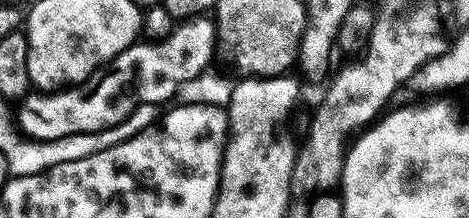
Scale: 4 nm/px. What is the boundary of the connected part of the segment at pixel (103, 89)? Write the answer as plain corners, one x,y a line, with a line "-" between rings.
199,16
175,25
170,37
154,43
142,40
120,52
91,78
57,92
31,92
21,99
16,122
22,134
42,141
72,136
74,133
95,133
120,124
138,106
173,99
182,81
203,73
216,54
214,23

